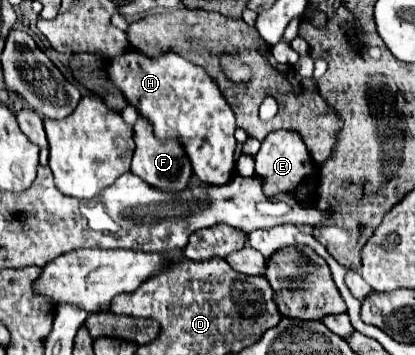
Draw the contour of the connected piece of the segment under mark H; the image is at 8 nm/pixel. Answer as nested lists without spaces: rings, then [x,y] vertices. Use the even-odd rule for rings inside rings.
[[[124,51],[106,65],[110,81],[124,93],[126,101],[136,107],[146,119],[152,121],[160,139],[180,137],[194,175],[208,185],[226,185],[234,177],[234,127],[236,119],[222,97],[216,83],[206,75],[202,67],[192,65],[176,53],[164,53],[162,57],[148,57],[140,51]]]

